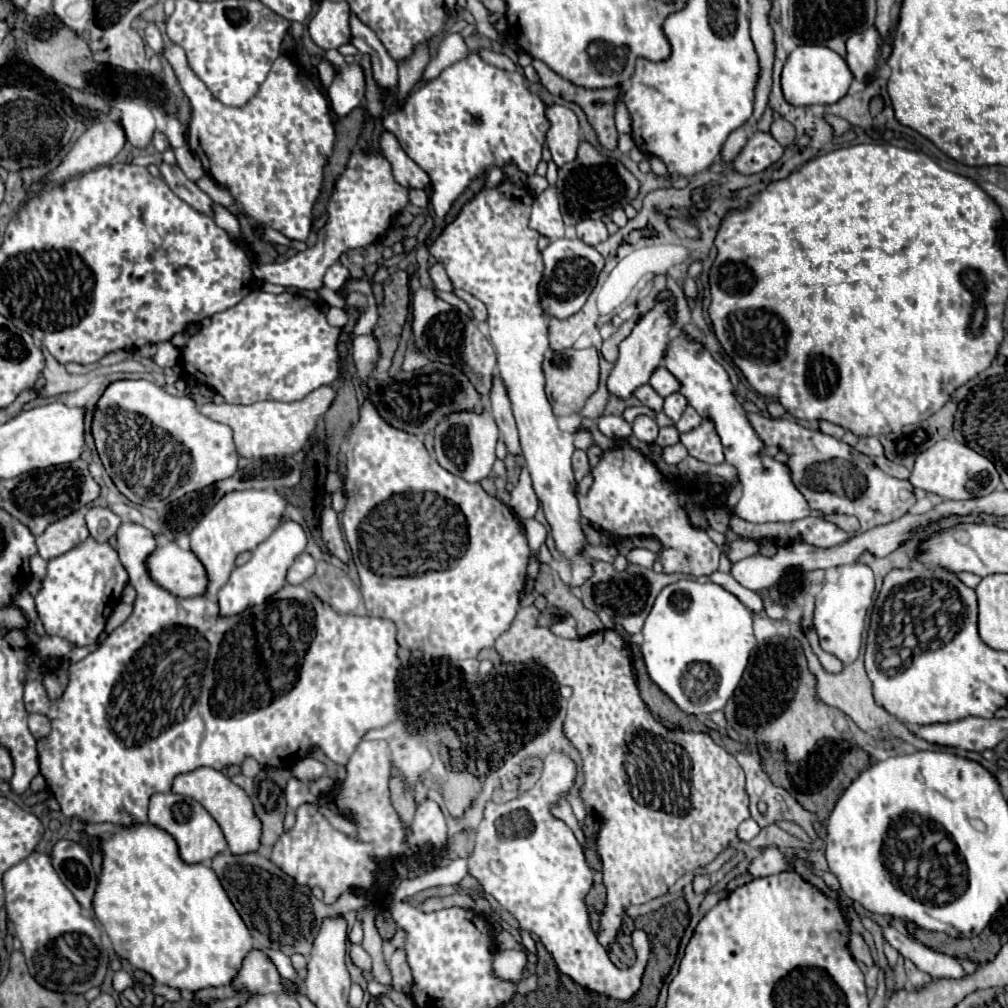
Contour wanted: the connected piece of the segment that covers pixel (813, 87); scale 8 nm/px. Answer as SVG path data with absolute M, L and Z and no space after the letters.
M798 46L788 54L782 68L782 92L792 106L812 106L812 104L834 104L850 88L854 76L834 50L826 46Z

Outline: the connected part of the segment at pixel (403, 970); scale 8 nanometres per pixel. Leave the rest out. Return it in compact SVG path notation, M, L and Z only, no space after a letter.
M394 950L390 960L388 960L388 968L390 968L390 974L392 974L392 988L408 994L410 988L412 988L412 970L406 962L406 952Z

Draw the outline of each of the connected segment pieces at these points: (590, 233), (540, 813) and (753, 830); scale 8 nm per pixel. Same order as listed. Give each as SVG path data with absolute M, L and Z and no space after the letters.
M582 220L580 224L576 224L576 232L578 238L590 246L596 246L608 238L608 230L602 220Z
M566 762L564 768L552 768L552 772L546 770L532 790L502 804L488 802L476 832L474 852L468 856L468 872L478 880L486 894L492 894L498 904L518 920L520 930L540 938L562 974L596 994L630 1000L640 988L648 962L648 936L642 930L634 930L631 934L636 950L632 970L616 968L609 957L596 957L603 947L590 930L588 908L582 898L593 885L593 871L584 860L582 846L574 832L550 812L550 804L558 794L572 788L572 780L574 774L570 774Z
M752 818L744 820L744 822L738 826L738 838L744 840L744 842L750 842L758 832L760 832L760 826L758 826Z

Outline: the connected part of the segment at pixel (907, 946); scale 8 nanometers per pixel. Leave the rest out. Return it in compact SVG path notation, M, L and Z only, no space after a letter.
M894 926L884 928L884 938L890 942L904 958L912 960L920 970L928 972L932 978L960 978L964 976L964 968L958 964L956 958L946 956L942 952L936 952L932 948L926 948L920 942L914 942L906 938L902 932L898 932Z

